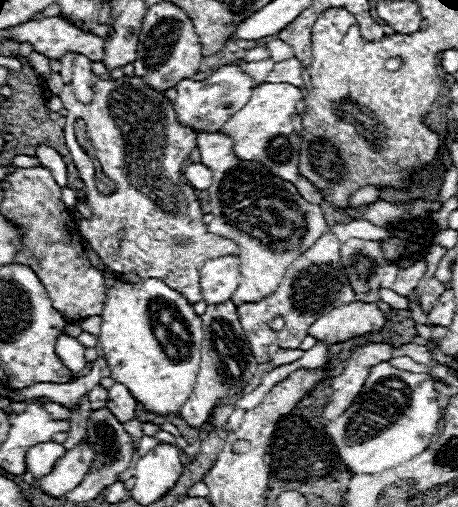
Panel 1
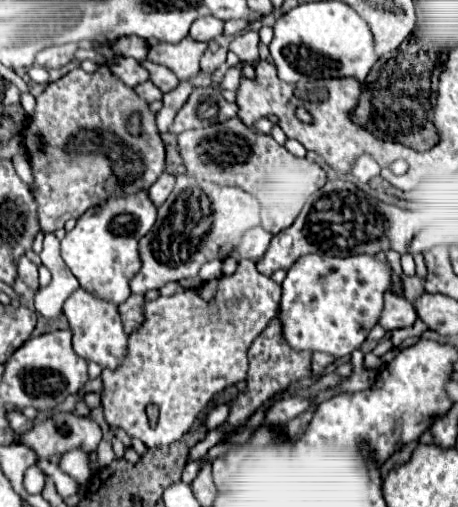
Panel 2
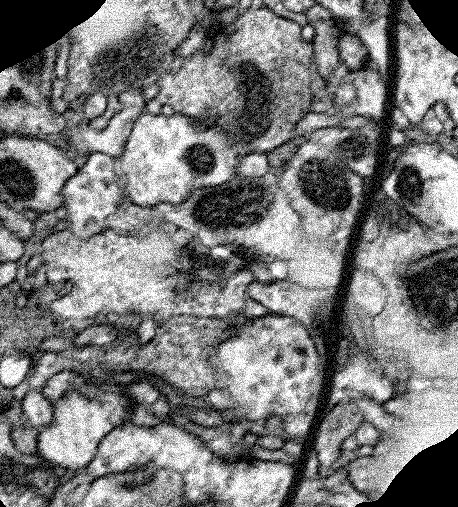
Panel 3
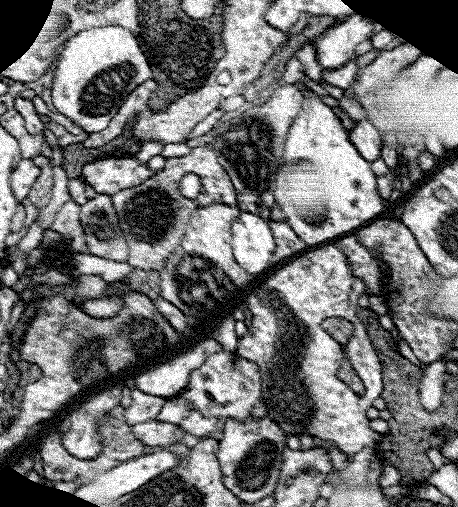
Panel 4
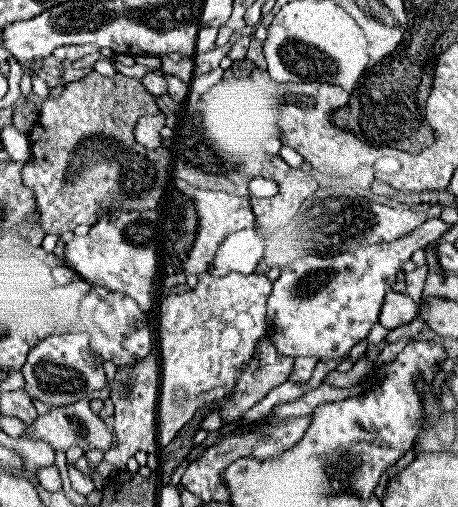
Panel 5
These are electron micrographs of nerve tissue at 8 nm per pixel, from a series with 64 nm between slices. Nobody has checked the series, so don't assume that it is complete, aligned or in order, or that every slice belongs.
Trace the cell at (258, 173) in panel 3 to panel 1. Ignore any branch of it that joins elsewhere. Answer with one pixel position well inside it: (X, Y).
(304, 189)

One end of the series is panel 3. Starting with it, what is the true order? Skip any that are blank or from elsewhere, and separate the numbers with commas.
3, 2, 5, 4, 1

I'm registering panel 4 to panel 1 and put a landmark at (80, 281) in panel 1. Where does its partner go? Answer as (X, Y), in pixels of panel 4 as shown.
(384, 248)

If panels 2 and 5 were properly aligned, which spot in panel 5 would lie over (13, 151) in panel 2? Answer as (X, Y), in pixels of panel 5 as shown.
(26, 153)

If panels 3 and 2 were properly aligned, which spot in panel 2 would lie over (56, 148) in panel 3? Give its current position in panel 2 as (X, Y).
(42, 332)

